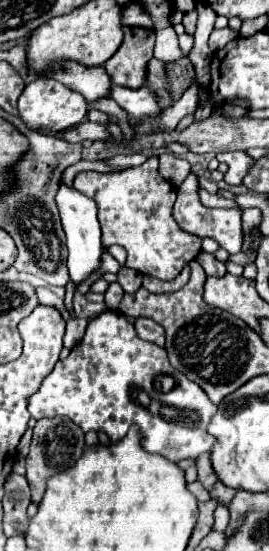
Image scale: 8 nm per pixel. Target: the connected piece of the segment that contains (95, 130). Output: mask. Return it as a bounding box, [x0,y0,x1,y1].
[56,122,110,142]

